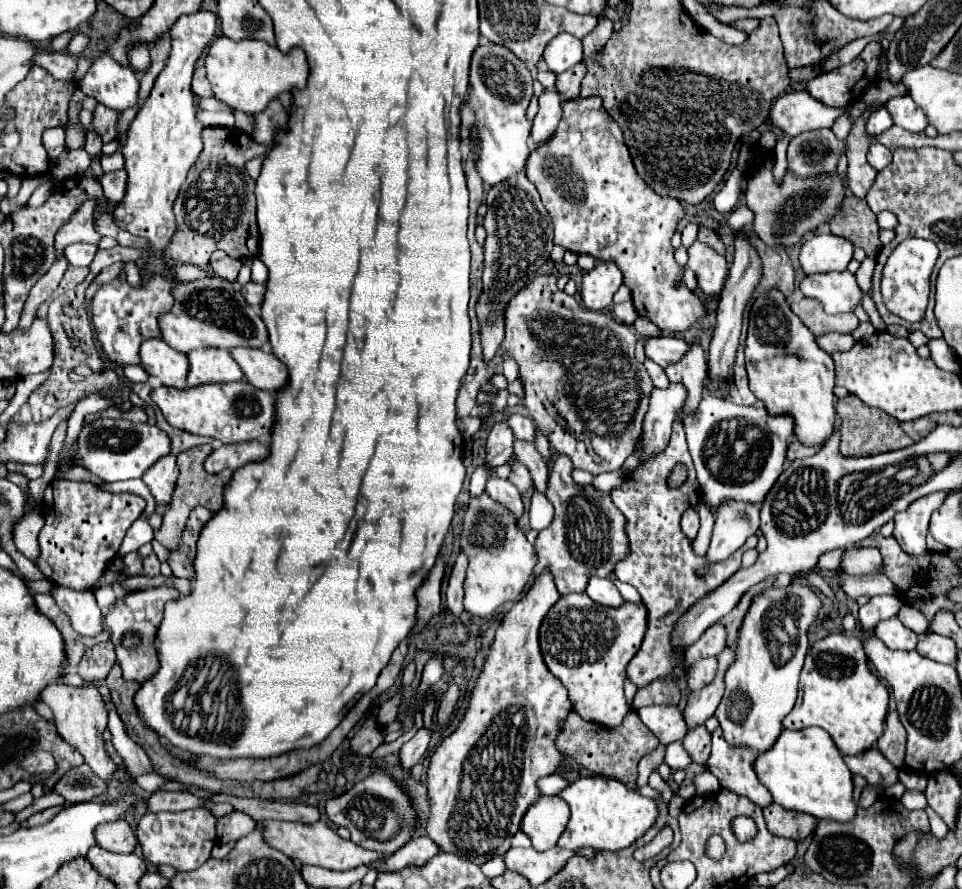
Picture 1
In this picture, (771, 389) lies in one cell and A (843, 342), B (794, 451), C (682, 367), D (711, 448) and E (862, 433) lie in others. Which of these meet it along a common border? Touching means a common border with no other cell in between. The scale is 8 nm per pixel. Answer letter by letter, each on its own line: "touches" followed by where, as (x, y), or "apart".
A: touches (821, 347)
B: touches (804, 443)
C: apart
D: touches (781, 414)
E: touches (836, 411)

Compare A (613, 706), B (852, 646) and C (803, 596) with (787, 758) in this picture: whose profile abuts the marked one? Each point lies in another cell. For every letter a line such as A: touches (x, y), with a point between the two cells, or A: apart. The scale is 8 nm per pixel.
A: apart
B: touches (820, 728)
C: touches (773, 744)

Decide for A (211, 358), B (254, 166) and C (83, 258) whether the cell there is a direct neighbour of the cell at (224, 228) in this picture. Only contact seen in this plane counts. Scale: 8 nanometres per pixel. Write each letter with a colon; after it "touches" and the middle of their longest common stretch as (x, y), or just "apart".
A: apart
B: touches (248, 161)
C: apart

